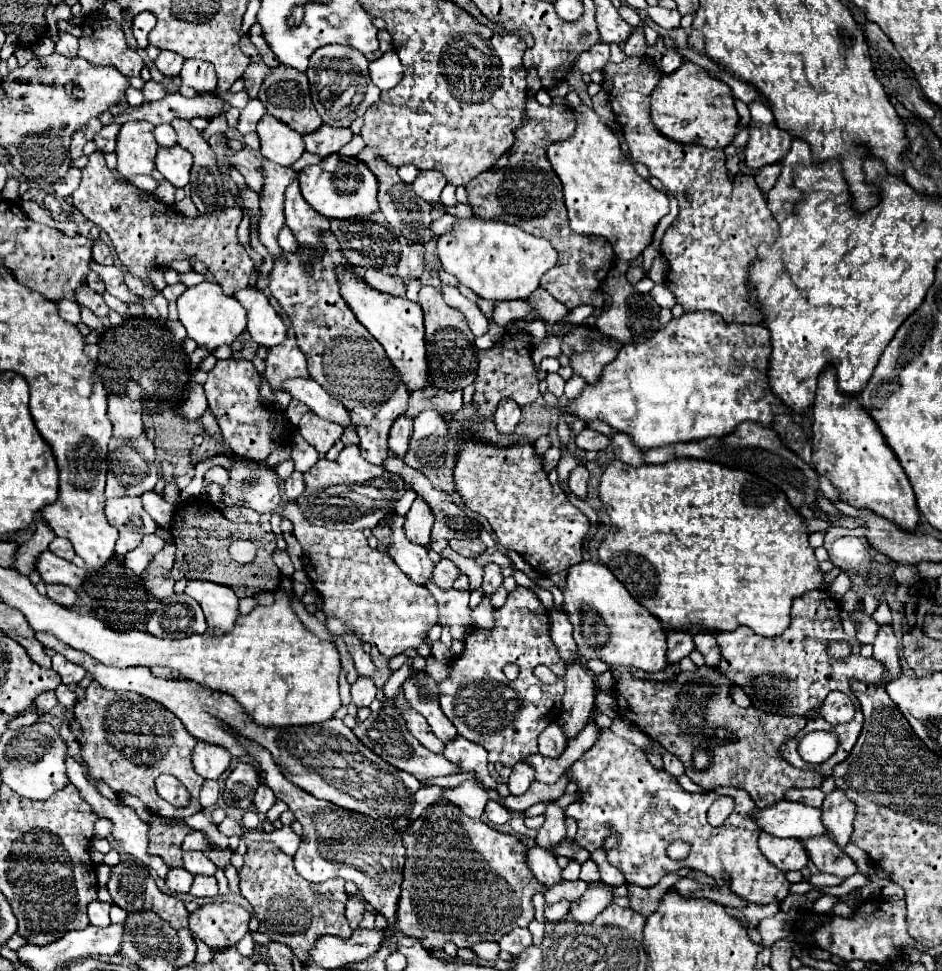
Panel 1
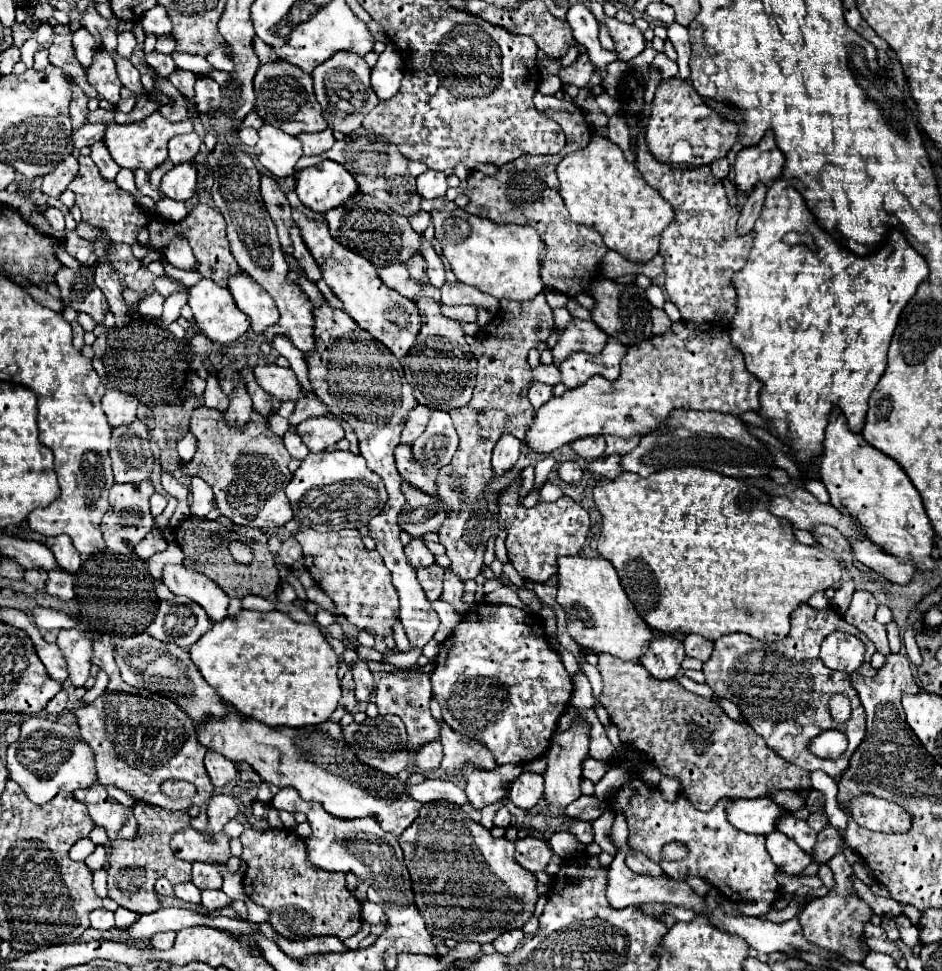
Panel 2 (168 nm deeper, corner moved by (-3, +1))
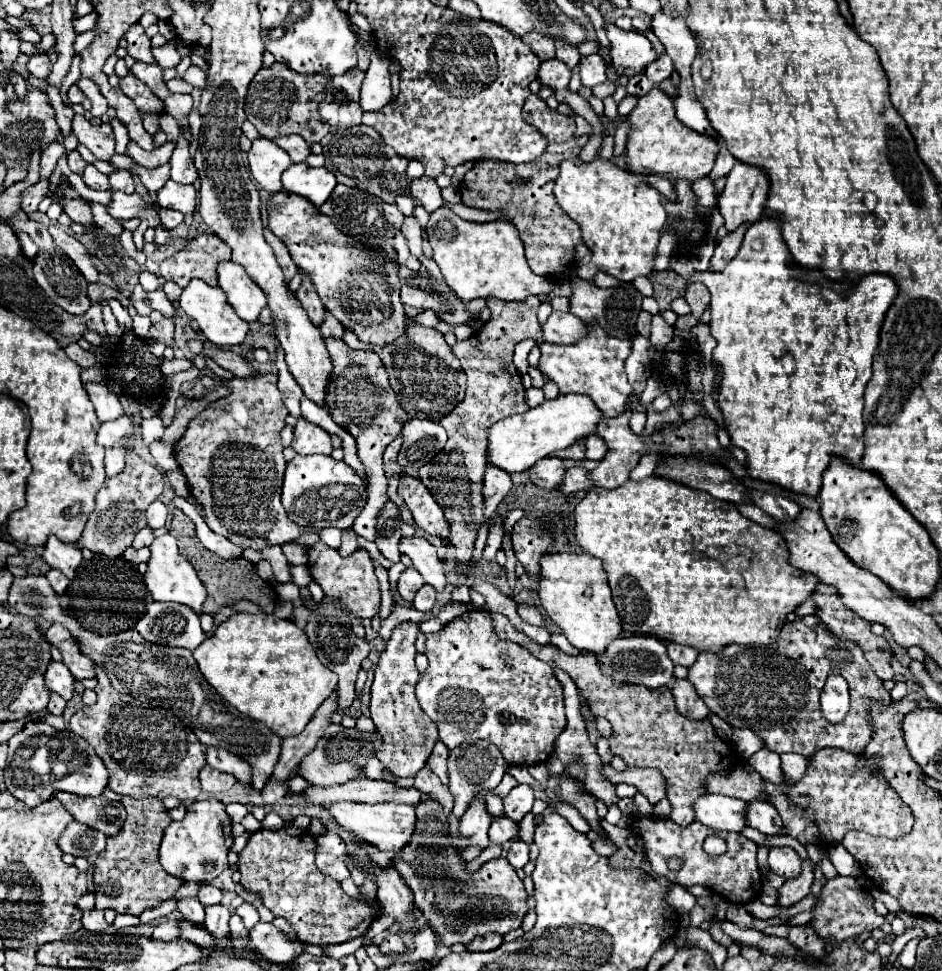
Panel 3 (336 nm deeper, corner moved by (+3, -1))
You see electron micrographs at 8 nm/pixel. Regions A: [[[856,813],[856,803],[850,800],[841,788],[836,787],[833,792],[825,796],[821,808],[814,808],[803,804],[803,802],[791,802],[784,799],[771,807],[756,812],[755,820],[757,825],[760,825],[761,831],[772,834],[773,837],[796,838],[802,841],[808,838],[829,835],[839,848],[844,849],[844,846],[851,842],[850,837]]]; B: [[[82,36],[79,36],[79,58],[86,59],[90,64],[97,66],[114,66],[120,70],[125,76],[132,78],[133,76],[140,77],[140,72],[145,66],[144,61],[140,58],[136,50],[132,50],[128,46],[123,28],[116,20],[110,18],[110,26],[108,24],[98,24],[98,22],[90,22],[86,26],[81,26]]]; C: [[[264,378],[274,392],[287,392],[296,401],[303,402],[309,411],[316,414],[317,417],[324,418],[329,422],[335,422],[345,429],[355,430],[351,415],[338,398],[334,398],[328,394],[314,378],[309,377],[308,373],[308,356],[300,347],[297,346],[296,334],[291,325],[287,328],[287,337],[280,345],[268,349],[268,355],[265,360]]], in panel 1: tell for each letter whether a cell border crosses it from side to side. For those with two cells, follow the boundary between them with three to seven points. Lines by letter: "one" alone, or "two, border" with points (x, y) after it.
A: two, border (821, 808), (821, 821), (829, 834)
B: one
C: two, border (309, 377), (291, 377), (282, 385), (281, 388), (283, 390)

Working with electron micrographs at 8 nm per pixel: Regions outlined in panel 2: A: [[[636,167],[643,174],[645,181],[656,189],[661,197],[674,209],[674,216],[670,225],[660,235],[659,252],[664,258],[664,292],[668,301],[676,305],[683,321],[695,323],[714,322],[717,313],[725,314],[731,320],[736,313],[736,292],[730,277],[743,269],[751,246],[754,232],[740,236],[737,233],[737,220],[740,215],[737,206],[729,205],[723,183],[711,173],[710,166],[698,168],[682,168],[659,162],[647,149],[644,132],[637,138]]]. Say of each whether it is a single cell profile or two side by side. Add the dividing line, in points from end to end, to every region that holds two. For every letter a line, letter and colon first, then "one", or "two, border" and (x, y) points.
A: one

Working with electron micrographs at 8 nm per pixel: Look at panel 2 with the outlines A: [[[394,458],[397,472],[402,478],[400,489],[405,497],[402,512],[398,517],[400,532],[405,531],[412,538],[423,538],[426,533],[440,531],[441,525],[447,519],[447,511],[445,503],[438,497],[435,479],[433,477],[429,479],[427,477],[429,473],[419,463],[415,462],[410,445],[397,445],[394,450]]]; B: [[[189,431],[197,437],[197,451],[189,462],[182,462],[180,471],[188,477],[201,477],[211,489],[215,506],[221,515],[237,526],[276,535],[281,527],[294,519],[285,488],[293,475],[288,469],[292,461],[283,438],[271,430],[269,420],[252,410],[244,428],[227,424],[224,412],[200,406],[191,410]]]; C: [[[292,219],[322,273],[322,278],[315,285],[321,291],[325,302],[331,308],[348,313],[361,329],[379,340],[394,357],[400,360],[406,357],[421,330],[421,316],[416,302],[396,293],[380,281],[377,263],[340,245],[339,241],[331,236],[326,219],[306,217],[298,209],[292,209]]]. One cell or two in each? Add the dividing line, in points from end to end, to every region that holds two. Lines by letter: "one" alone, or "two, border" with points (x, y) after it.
A: two, border (402, 481), (406, 481), (422, 492), (437, 496)
B: one
C: two, border (322, 277), (322, 280), (342, 302), (345, 311)

